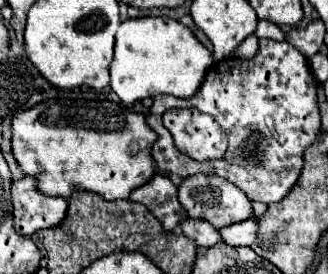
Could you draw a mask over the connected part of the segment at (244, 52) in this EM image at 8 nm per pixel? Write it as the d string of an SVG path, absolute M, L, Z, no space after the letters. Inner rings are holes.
M251 34L251 36L247 36L247 38L237 46L235 56L237 56L237 58L253 58L255 52L257 52L257 36Z

